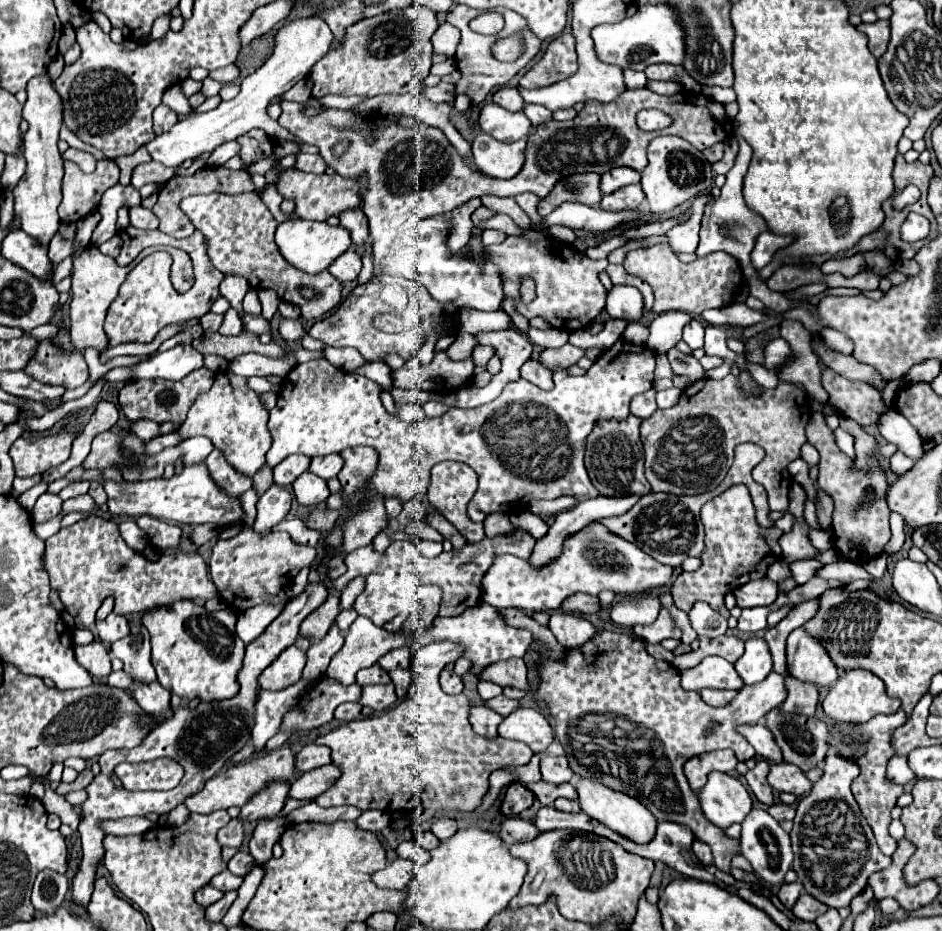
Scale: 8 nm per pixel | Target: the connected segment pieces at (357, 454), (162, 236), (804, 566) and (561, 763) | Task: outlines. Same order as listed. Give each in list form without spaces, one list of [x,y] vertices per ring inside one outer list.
[[[348,447],[342,453],[344,467],[338,473],[338,479],[344,487],[344,495],[350,497],[376,469],[378,453],[372,447]]]
[[[126,227],[124,231],[120,231],[120,237],[124,241],[122,245],[122,251],[120,255],[116,257],[118,265],[128,265],[130,261],[136,259],[136,255],[144,249],[144,247],[150,247],[150,245],[172,245],[172,247],[178,247],[182,249],[184,247],[184,239],[174,239],[162,231],[142,231],[142,229],[136,229],[136,227]]]
[[[813,559],[793,562],[789,565],[789,568],[796,583],[802,585],[813,578],[814,573],[822,566],[822,563]]]
[[[544,755],[542,761],[540,761],[540,773],[542,773],[542,779],[544,781],[554,783],[554,785],[566,783],[572,777],[572,769],[568,767],[566,757],[550,757],[550,755]]]

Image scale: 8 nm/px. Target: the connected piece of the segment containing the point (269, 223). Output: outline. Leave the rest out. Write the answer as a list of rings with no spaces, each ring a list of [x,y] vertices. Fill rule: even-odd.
[[[250,191],[238,195],[226,195],[226,193],[196,195],[196,197],[186,197],[180,203],[180,207],[194,223],[194,227],[198,227],[208,239],[206,241],[208,255],[214,267],[220,269],[224,275],[240,275],[248,279],[248,283],[256,289],[276,291],[282,301],[298,303],[302,309],[302,317],[306,319],[318,319],[318,317],[322,319],[324,315],[334,311],[336,305],[340,303],[342,285],[328,271],[322,271],[320,275],[308,275],[294,269],[282,259],[274,243],[274,231],[278,223],[256,193]]]

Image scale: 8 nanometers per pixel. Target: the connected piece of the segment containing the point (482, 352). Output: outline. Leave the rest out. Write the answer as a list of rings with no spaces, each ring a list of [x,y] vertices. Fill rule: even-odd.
[[[476,345],[474,347],[474,351],[472,351],[472,359],[474,359],[474,363],[476,365],[482,365],[482,367],[486,367],[486,363],[488,363],[488,359],[494,355],[494,349],[490,349],[490,347],[482,347],[482,345]]]

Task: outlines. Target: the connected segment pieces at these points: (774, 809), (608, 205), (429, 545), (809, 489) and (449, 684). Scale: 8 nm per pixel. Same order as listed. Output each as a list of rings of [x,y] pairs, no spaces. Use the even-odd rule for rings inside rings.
[[[774,803],[774,805],[768,807],[768,813],[770,813],[776,821],[792,819],[792,817],[794,817],[794,807],[792,807],[792,805],[784,805],[784,803]]]
[[[628,185],[622,187],[610,195],[604,195],[604,199],[600,201],[600,209],[602,211],[626,211],[626,209],[634,209],[638,211],[640,205],[644,201],[644,191],[640,185]]]
[[[418,541],[416,543],[418,545],[418,549],[420,549],[420,553],[427,558],[434,558],[440,555],[443,552],[443,545],[439,542],[434,541]]]
[[[796,459],[790,463],[790,473],[792,477],[806,489],[806,495],[814,501],[814,495],[816,495],[816,485],[808,479],[808,465],[802,461],[802,459]]]
[[[442,671],[440,673],[440,687],[448,695],[458,695],[458,693],[462,693],[462,679],[450,671]]]

